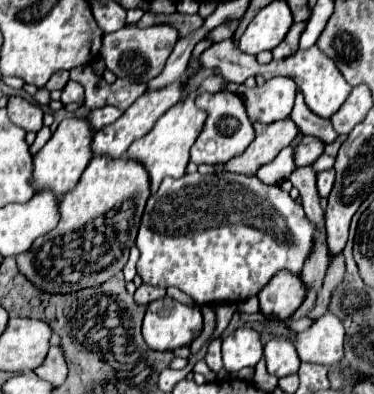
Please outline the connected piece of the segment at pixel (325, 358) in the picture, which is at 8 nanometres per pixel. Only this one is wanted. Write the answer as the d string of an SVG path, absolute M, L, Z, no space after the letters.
M326 313L316 319L308 331L298 333L294 345L302 361L332 367L344 359L344 337L346 331L342 321L336 315Z

